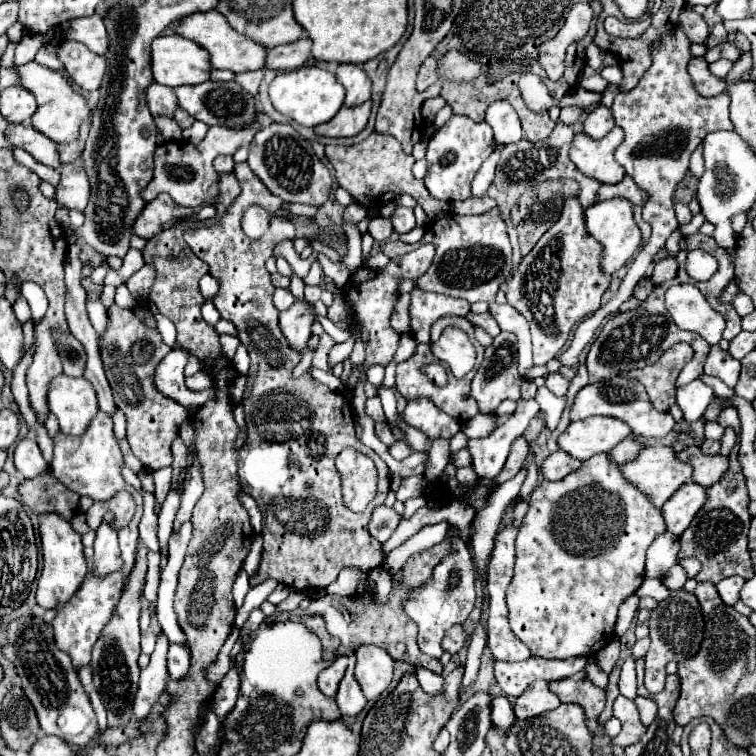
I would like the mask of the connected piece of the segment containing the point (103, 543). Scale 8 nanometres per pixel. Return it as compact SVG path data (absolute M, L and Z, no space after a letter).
M100 524L100 528L96 530L92 560L94 562L90 570L94 570L94 574L110 574L110 572L122 570L118 536L116 536L116 530L110 528L108 524Z

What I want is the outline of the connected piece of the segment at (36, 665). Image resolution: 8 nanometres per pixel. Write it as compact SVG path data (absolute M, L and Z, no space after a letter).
M30 614L12 620L6 628L6 646L2 648L2 654L16 666L18 676L22 678L22 690L34 706L44 734L54 734L58 738L64 738L66 742L80 746L86 746L90 740L98 738L100 746L106 750L140 736L140 720L128 722L124 730L106 728L104 734L98 734L96 714L92 710L88 694L80 684L78 672L74 670L74 666L70 666L70 656L62 654L62 650L54 646L54 634L50 630L50 624L46 624L44 620Z

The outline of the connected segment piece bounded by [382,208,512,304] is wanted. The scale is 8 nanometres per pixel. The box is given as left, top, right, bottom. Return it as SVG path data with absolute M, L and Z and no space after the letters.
M492 208L490 212L484 212L480 216L448 214L438 222L430 222L420 242L404 244L400 240L388 240L382 252L388 258L396 258L416 250L420 244L426 242L436 244L436 256L428 272L418 278L418 288L428 292L440 292L452 298L462 298L470 304L480 300L494 304L500 284L506 282L512 272L512 248L506 232L506 222L498 208Z

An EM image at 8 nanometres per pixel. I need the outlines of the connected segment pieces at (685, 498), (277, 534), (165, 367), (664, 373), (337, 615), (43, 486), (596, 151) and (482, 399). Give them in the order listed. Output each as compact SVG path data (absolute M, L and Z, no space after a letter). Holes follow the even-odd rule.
M686 482L686 486L680 486L670 500L662 506L662 516L666 522L666 532L680 536L696 512L702 508L706 502L706 488L696 486L694 482Z
M246 162L234 166L234 176L240 182L242 192L226 214L212 226L186 230L184 240L198 258L208 262L210 274L220 284L220 290L214 296L220 316L236 326L240 342L250 356L258 360L254 386L246 386L242 400L248 438L240 450L238 462L242 490L256 500L264 518L262 560L258 572L250 578L250 586L274 578L298 592L320 590L330 586L342 568L358 568L362 574L370 574L386 562L382 544L368 532L368 522L372 510L384 502L386 492L390 490L388 466L356 438L350 400L344 394L332 392L328 386L314 380L310 372L302 378L292 378L292 368L300 362L304 352L298 354L290 350L280 332L278 310L272 304L274 284L264 264L272 256L276 244L296 238L296 228L288 218L280 216L272 218L270 230L262 238L246 238L240 220L248 206L260 204L268 212L274 212L284 202L266 190ZM346 446L354 446L372 458L378 468L376 498L358 514L344 506L340 474L334 466L334 458Z
M176 348L170 354L166 354L166 358L158 364L158 370L154 372L156 390L186 408L191 405L202 406L215 394L214 388L201 392L194 392L186 388L184 366L186 366L188 358L189 351Z
M678 342L670 346L656 364L632 370L627 375L640 380L646 386L652 406L658 412L668 412L670 406L676 404L674 382L682 368L692 360L692 356L694 356L692 346L686 342Z
M392 588L390 592L390 602L386 606L378 606L376 602L372 602L370 606L364 606L362 596L352 596L352 598L332 598L332 596L322 596L320 600L314 600L310 614L320 614L326 620L326 628L330 634L338 636L342 640L340 648L336 650L336 654L350 654L354 652L358 646L362 644L374 644L380 648L386 648L388 654L394 660L402 660L408 662L412 666L420 664L436 674L442 674L442 664L426 654L422 654L418 650L418 642L416 642L416 634L418 634L418 626L402 612L400 608L400 600L406 596L406 590L396 590ZM338 600L342 608L332 606L332 602Z
M50 470L38 474L38 478L24 480L18 488L22 502L34 512L34 514L44 514L44 512L56 512L70 520L76 510L78 510L78 500L80 496L62 486Z
M620 128L610 130L602 140L592 140L584 132L580 132L572 140L570 160L582 174L602 184L616 184L626 176L626 172L614 158L614 150L622 144L622 140L624 132Z
M500 332L494 342L486 348L484 360L476 372L476 376L472 378L472 396L476 398L480 412L488 414L494 412L498 408L498 404L506 398L518 400L520 398L520 380L518 380L518 350L516 350L516 334L512 332Z

